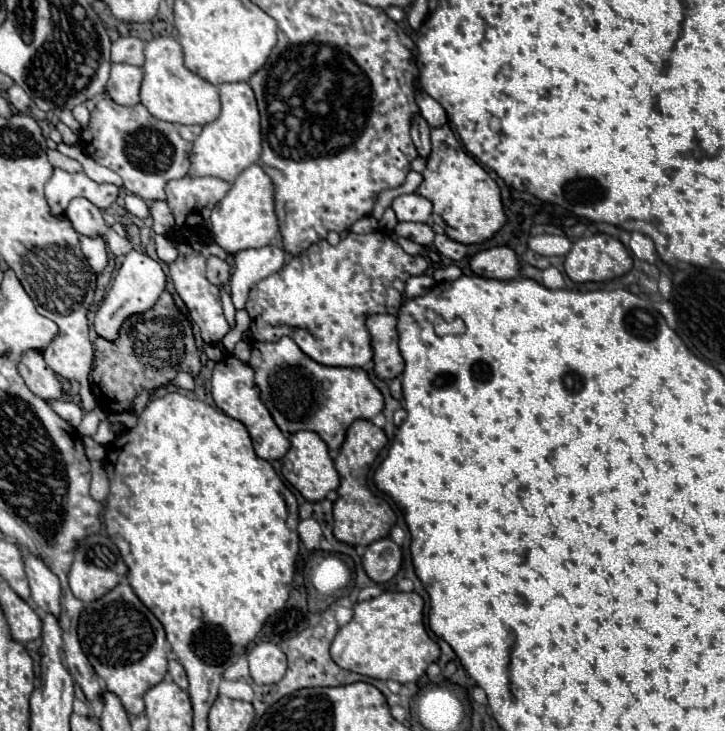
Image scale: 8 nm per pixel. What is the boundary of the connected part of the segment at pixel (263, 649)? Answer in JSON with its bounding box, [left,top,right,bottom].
[247,643,287,685]

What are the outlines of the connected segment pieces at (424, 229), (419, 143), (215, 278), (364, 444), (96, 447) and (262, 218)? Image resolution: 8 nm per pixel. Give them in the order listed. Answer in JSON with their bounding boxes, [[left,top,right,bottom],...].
[[393,223,433,247],[411,117,431,157],[207,257,231,287],[333,419,395,545],[83,437,105,461],[211,163,279,253]]

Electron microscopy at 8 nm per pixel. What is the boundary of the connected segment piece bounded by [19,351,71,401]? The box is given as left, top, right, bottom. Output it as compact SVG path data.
M25 351L19 363L19 375L27 383L27 387L45 401L71 401L69 393L63 391L59 377L51 367L47 367L43 355L39 351Z

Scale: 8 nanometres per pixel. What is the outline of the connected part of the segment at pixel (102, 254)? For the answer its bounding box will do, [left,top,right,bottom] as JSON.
[81,235,107,273]

